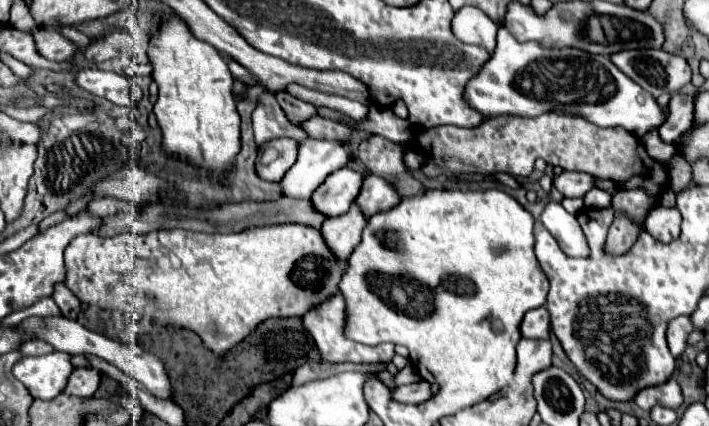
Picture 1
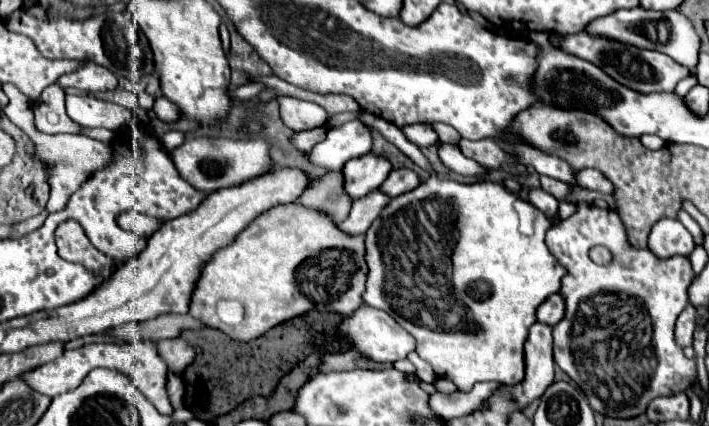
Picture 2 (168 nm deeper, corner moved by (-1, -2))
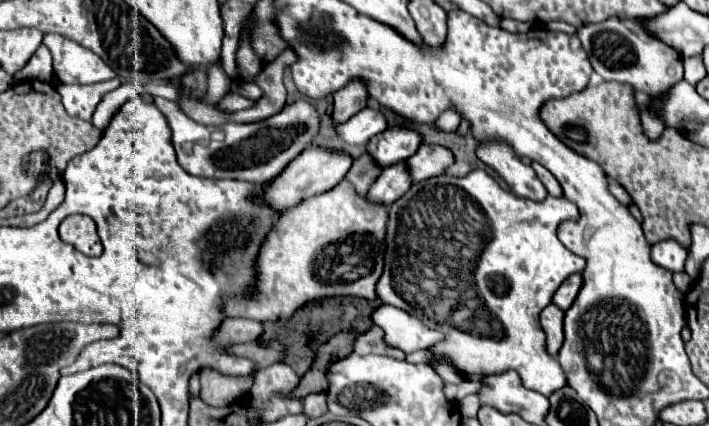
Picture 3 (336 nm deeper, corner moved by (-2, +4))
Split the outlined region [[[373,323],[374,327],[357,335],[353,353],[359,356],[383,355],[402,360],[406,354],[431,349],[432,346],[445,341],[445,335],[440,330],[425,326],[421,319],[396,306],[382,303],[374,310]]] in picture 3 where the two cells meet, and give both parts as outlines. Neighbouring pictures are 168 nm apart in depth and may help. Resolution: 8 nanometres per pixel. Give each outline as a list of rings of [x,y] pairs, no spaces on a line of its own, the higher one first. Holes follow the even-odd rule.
[[[382,303],[374,310],[373,323],[384,330],[386,344],[399,348],[405,355],[445,341],[440,330],[425,326],[421,319],[396,306]]]
[[[374,325],[366,333],[357,335],[353,353],[359,356],[383,355],[396,360],[404,359],[405,352],[386,344],[384,335],[384,330],[380,326]]]

